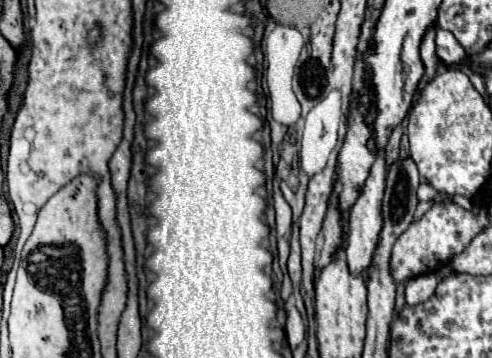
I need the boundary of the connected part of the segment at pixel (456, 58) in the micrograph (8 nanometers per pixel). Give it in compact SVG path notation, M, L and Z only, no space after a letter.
M437 27L435 43L437 43L437 55L445 63L459 63L461 59L465 59L465 51L461 49L461 45L457 45L457 39L453 37L453 33Z

